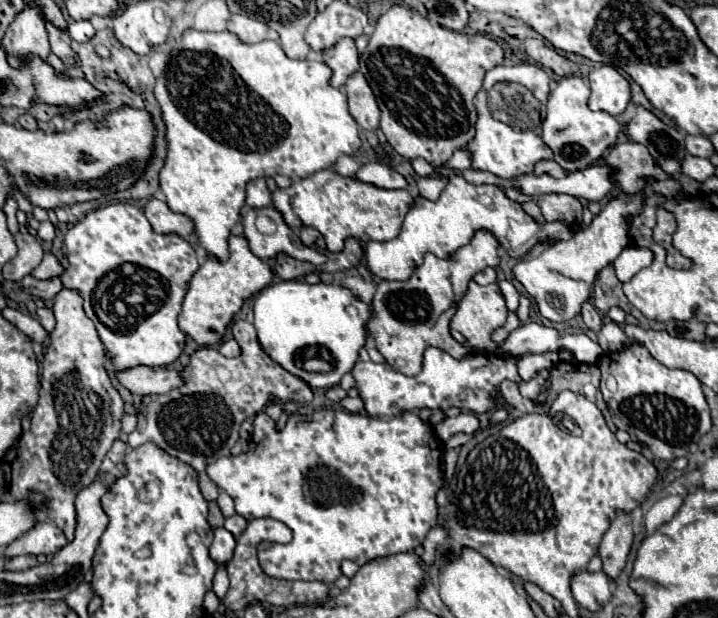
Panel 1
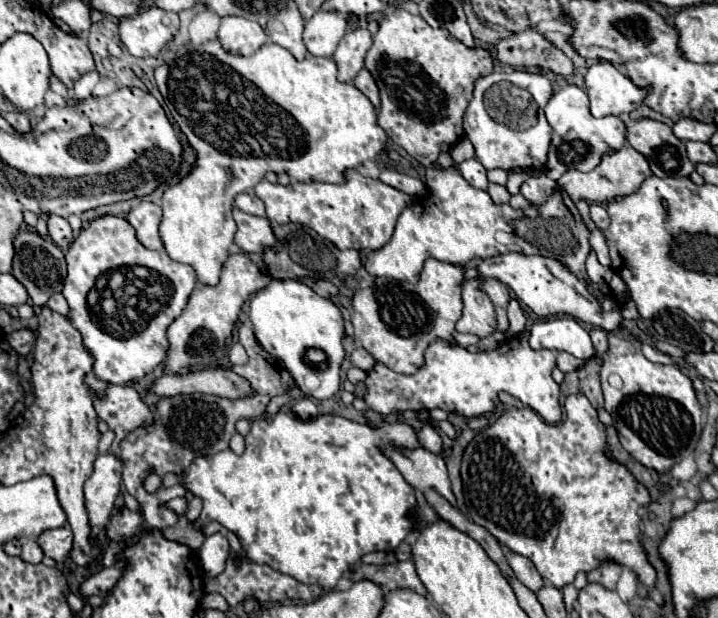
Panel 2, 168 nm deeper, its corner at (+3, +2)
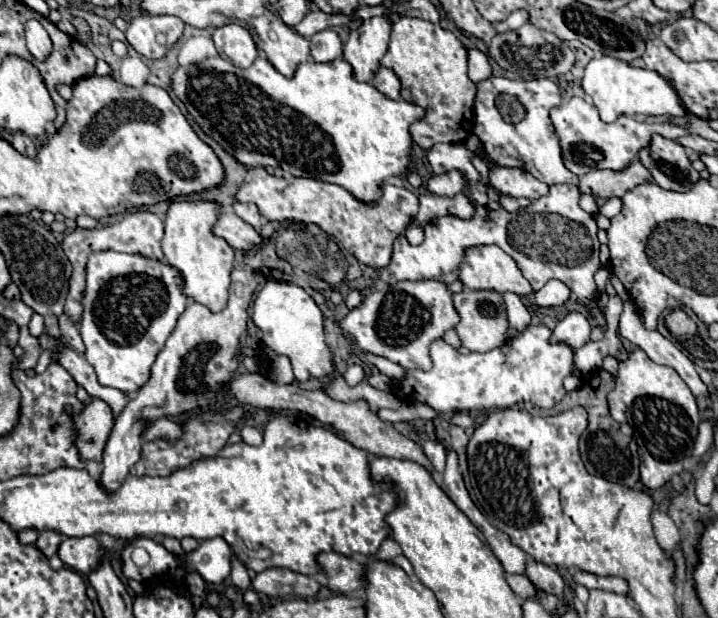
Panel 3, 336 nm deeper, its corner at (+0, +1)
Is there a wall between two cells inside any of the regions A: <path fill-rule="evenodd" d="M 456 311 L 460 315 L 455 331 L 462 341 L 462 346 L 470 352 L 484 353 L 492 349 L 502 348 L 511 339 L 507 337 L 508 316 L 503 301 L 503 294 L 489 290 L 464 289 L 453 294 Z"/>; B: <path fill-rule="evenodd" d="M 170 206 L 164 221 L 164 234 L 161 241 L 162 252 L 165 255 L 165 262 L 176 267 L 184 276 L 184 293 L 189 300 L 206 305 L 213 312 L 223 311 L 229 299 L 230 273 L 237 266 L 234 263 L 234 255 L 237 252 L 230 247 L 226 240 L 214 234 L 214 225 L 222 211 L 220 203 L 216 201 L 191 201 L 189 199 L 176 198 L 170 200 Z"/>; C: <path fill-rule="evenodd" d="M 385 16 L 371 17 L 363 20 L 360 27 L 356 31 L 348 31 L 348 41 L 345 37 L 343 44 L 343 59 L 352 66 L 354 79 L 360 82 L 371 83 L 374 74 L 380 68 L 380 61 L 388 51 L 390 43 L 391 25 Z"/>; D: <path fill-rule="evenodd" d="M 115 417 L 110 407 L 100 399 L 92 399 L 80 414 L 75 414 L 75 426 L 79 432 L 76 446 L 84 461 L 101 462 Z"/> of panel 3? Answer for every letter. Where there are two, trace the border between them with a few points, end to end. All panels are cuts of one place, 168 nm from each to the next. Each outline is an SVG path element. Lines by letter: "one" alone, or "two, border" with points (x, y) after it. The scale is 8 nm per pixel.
A: one
B: one
C: one
D: one

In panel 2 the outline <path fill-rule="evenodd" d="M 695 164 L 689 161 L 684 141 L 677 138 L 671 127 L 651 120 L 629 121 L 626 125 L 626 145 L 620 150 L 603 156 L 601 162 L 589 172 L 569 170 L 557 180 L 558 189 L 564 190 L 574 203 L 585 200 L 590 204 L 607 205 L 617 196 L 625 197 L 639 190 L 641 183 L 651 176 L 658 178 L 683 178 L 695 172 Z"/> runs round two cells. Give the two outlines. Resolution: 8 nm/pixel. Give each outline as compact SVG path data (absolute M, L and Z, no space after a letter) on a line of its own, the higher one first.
M650 118L627 122L626 145L631 146L631 148L645 156L652 176L658 176L658 178L683 178L691 176L696 170L695 164L689 161L684 141L677 138L671 131L671 127L663 122L651 120Z
M624 145L620 150L603 156L601 162L589 172L569 170L557 180L558 189L564 190L574 203L585 200L590 204L607 205L615 201L617 196L625 197L639 190L641 183L652 176L649 163L643 154L637 152L629 145Z

